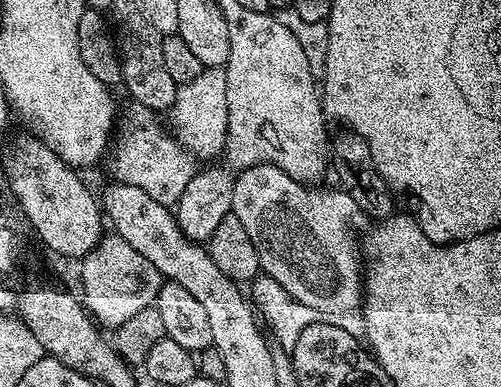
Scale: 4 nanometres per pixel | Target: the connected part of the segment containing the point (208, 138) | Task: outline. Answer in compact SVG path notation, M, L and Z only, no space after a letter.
M202 68L200 75L180 86L177 97L173 100L171 116L173 116L171 133L177 138L178 145L182 145L197 159L220 158L225 152L227 143L227 79L224 68Z

